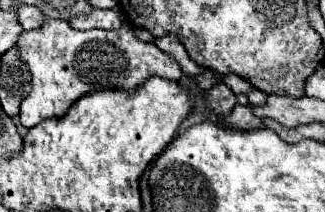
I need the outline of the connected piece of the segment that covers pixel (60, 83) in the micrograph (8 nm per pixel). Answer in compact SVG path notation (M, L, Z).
M45 17L41 27L21 31L17 39L19 59L31 71L31 93L21 103L21 123L33 127L45 119L67 113L67 105L75 103L79 95L95 91L95 87L123 87L131 89L151 75L165 79L181 79L179 63L161 51L155 43L135 39L129 31L89 29L77 31L67 21Z

